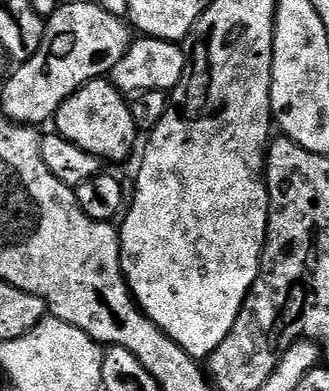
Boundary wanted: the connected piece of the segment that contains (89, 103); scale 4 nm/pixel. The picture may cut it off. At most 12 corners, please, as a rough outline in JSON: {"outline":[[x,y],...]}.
{"outline":[[107,77],[57,109],[62,139],[115,163],[137,136],[130,102]]}

